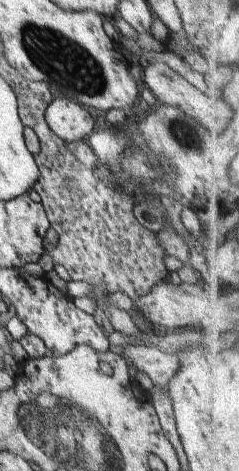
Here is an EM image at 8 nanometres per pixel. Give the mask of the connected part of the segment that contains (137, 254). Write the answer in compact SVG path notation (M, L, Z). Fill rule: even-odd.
M34 82L32 95L34 95L32 99L26 97L26 101L32 103L17 104L20 105L19 116L23 125L34 130L41 147L40 153L34 156L38 164L39 180L33 185L33 189L41 197L50 227L59 235L58 243L53 247L54 251L43 251L43 253L48 253L52 257L54 265L60 264L65 267L72 280L91 283L94 288L101 288L108 294L122 291L124 295L129 295L132 301L140 299L148 293L151 286L167 281L169 271L164 266L166 246L161 246L158 235L140 225L134 217L133 207L137 199L129 190L120 191L117 187L107 187L94 176L94 164L98 159L89 144L84 140L64 141L48 127L45 111L52 101L50 86L44 82Z

